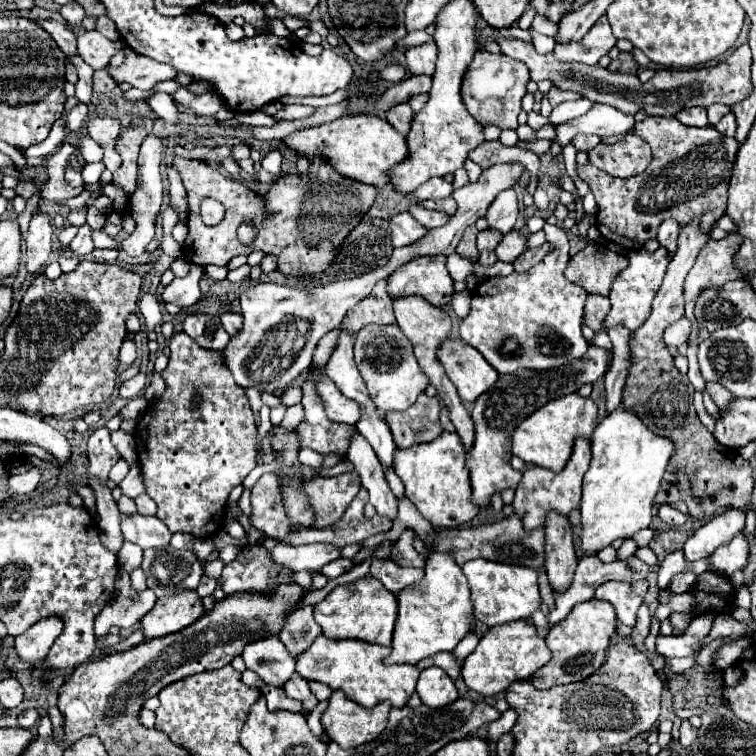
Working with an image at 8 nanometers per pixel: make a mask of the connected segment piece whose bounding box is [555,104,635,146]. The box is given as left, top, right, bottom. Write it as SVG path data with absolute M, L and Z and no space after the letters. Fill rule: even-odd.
M595 104L587 114L569 120L565 124L559 124L555 128L557 142L561 146L567 146L569 140L577 134L597 134L597 136L615 136L615 134L627 134L635 124L633 114L625 114L617 108Z

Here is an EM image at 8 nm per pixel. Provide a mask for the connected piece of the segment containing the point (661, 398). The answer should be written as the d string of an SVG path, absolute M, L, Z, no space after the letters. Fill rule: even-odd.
M693 220L679 234L679 248L671 264L667 266L663 284L653 300L651 316L631 334L631 372L627 374L623 388L623 406L631 412L637 412L643 418L643 424L657 436L663 436L675 444L675 456L671 456L671 464L663 474L663 484L655 496L655 504L675 504L683 500L687 504L689 516L695 520L711 518L729 508L747 510L753 492L753 476L747 460L739 456L735 450L727 450L717 444L711 432L701 424L693 408L693 386L687 376L683 376L669 354L663 332L675 320L683 318L683 282L703 244L709 240L709 234L703 234L699 228L699 220Z

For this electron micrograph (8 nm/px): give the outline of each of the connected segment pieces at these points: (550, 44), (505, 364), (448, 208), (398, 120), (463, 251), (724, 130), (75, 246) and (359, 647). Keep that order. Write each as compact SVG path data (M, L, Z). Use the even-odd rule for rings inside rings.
M531 30L531 36L533 38L533 44L539 54L548 54L554 49L556 42L553 38L548 36L542 36L540 33Z
M545 224L543 232L553 244L553 252L527 272L481 280L473 292L471 312L459 326L461 338L477 348L499 374L511 374L517 368L559 368L581 358L589 348L581 334L587 292L563 274L569 262L567 232L553 224Z
M451 196L443 198L443 200L423 200L421 204L427 210L441 210L445 214L455 214L455 208L457 208L457 204L455 204L455 200Z
M397 104L387 112L387 122L401 134L407 134L411 130L411 120L413 120L413 110L409 104Z
M469 226L463 240L459 242L457 246L457 254L461 256L467 256L467 258L477 258L479 256L479 250L475 246L475 236L477 236L477 228L475 226Z
M731 112L725 114L725 116L715 124L715 128L717 128L721 134L725 134L725 136L735 136L735 128L737 128L735 116L733 116Z
M89 226L79 228L77 236L69 244L69 250L79 254L79 256L89 256L93 252L93 240L91 240L91 228Z
M317 636L313 644L297 656L297 672L305 680L315 680L327 684L331 690L343 690L347 698L373 708L375 704L389 700L395 708L403 708L409 696L415 692L419 678L417 666L387 666L383 660L391 653L391 648L377 644L367 644L361 640L331 640L327 636Z

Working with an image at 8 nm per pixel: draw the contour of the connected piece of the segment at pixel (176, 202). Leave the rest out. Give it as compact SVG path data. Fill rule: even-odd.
M169 166L169 196L171 196L171 206L177 208L181 220L187 220L187 194L183 188L183 182L179 180L179 172L175 172L173 166Z

